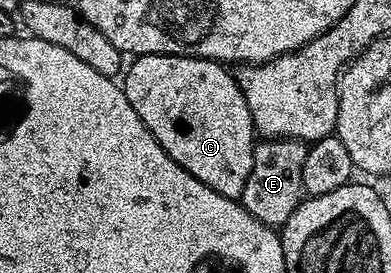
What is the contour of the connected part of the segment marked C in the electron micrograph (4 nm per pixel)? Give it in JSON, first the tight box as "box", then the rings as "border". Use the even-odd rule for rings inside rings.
{"box":[123,54,255,201],"border":[[[150,54],[138,56],[132,63],[123,76],[127,102],[135,106],[135,114],[139,114],[159,146],[163,146],[163,150],[167,150],[172,160],[179,162],[187,174],[199,178],[203,186],[211,186],[211,190],[240,201],[243,186],[247,186],[247,174],[251,174],[255,129],[247,98],[243,98],[236,75],[224,63],[201,60],[198,56]]]}

